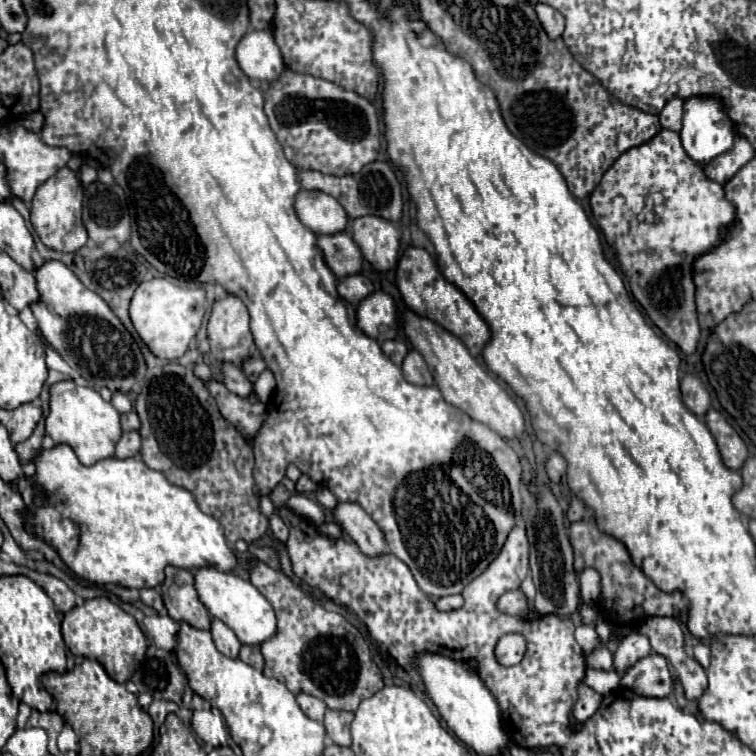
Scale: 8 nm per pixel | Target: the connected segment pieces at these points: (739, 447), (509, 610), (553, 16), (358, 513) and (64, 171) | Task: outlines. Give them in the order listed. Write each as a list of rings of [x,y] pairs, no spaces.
[[[713,408],[707,412],[705,422],[707,422],[709,430],[713,432],[713,438],[717,442],[717,448],[719,448],[721,458],[725,460],[725,464],[729,468],[733,468],[733,470],[741,470],[741,466],[749,458],[747,444],[741,440],[741,436],[723,418],[723,414],[717,412],[717,410],[713,410]]]
[[[509,590],[497,600],[497,610],[511,616],[521,616],[527,610],[527,600],[521,590]]]
[[[537,4],[535,12],[537,12],[537,16],[539,16],[539,20],[541,20],[543,28],[545,28],[545,32],[549,34],[549,38],[555,40],[555,38],[559,38],[563,34],[565,18],[555,8],[551,8],[547,4]]]
[[[339,502],[335,508],[335,516],[343,526],[343,530],[353,538],[353,542],[365,556],[379,558],[387,554],[385,534],[359,504]]]
[[[61,168],[37,190],[31,206],[31,224],[47,248],[59,252],[77,252],[87,242],[87,230],[82,220],[83,188],[77,174],[69,168]]]

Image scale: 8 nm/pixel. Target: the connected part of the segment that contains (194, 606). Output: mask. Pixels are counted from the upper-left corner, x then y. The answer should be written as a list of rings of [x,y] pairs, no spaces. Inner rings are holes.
[[[169,566],[165,570],[165,582],[161,584],[161,594],[169,616],[177,622],[187,622],[193,628],[209,630],[211,614],[201,604],[195,590],[195,576],[189,570]]]

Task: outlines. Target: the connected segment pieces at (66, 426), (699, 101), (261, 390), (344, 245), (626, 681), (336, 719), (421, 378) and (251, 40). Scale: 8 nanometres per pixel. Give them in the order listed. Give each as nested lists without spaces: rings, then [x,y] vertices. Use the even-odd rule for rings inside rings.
[[[63,380],[51,386],[49,416],[45,420],[45,430],[55,444],[67,444],[77,454],[79,462],[93,466],[99,460],[115,456],[115,444],[119,442],[123,430],[119,422],[119,412],[105,402],[97,390],[77,386],[73,380]]]
[[[693,98],[693,100],[685,102],[683,130],[679,136],[681,136],[685,152],[699,166],[707,166],[713,158],[729,152],[733,148],[733,142],[735,142],[733,126],[729,124],[729,118],[725,116],[725,112],[721,108],[721,102],[715,98]]]
[[[263,370],[255,382],[255,394],[261,402],[269,402],[271,394],[275,390],[275,380],[273,380],[273,374],[269,370]]]
[[[339,232],[333,236],[317,236],[317,240],[321,244],[325,262],[329,264],[335,276],[345,278],[345,276],[361,272],[363,256],[349,234]]]
[[[649,654],[637,660],[619,682],[623,688],[647,698],[667,698],[673,692],[673,680],[665,656]]]
[[[327,710],[323,724],[325,724],[327,736],[335,744],[351,746],[351,734],[349,734],[351,722],[353,722],[353,712],[333,712],[333,710]]]
[[[411,350],[409,356],[405,358],[405,364],[401,364],[401,370],[405,372],[405,378],[411,384],[419,384],[419,386],[433,386],[433,376],[423,360],[423,356],[417,350]]]
[[[251,30],[237,44],[237,62],[251,80],[275,80],[283,70],[281,52],[269,30]]]

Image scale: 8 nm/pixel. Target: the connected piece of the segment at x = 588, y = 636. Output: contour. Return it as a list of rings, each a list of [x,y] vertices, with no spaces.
[[[583,624],[583,626],[579,626],[575,630],[575,638],[577,638],[579,646],[585,650],[585,654],[589,654],[599,644],[599,636],[597,636],[595,628],[593,626],[587,626],[587,624]]]

